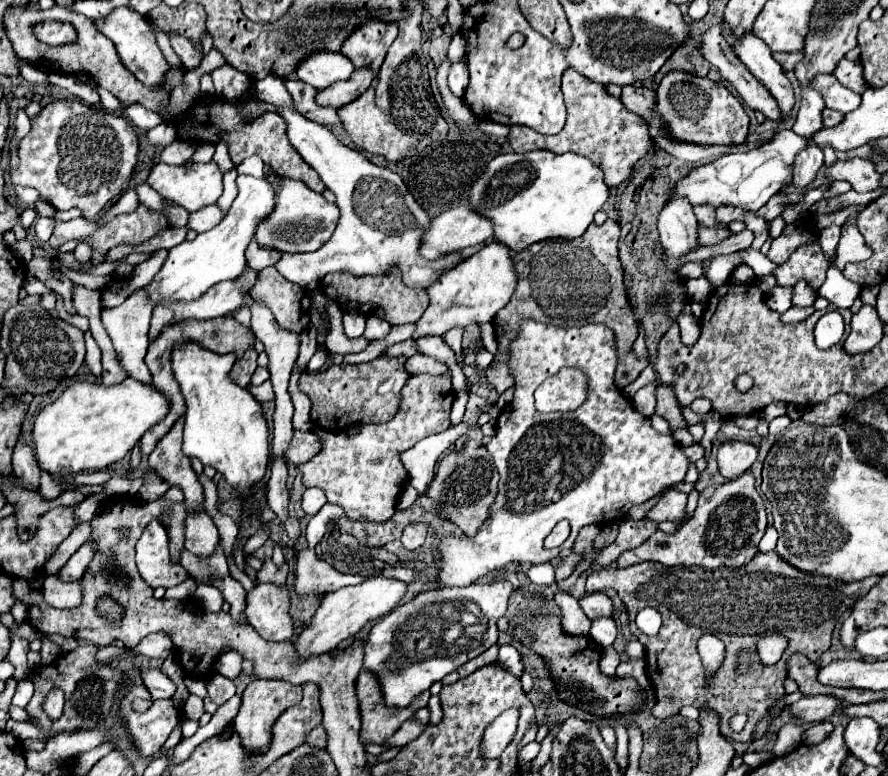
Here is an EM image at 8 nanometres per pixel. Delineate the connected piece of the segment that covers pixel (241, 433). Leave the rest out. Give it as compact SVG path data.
M180 345L172 353L172 369L186 399L184 453L214 467L236 491L244 495L244 499L248 499L250 489L266 475L268 425L262 417L260 403L244 387L232 383L228 373L234 361L234 353L216 355L198 345Z

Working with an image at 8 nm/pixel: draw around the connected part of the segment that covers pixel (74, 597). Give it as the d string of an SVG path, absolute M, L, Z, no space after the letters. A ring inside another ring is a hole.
M48 575L44 579L42 585L42 593L44 600L50 603L50 606L59 609L70 609L76 607L80 603L82 597L82 589L80 589L80 581L72 581L72 583L64 583L54 575Z

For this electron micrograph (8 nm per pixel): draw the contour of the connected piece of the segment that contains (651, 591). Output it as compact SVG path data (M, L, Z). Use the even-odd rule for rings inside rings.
M774 551L758 553L740 569L708 571L702 567L636 563L626 569L594 569L586 577L586 593L614 587L628 607L630 629L646 647L646 673L654 685L656 697L652 715L666 719L678 715L684 705L698 709L708 707L720 715L720 731L732 741L750 741L756 723L766 717L776 703L784 705L782 681L788 675L786 665L790 655L802 653L810 661L818 661L830 647L832 629L838 617L870 589L870 579L856 581L854 585L838 585L840 581L824 581L824 577L808 577L808 573L792 569L792 565L780 561ZM644 607L654 607L662 615L660 633L654 637L640 633L634 623L634 617ZM704 633L712 633L726 643L726 661L712 685L706 685L702 661L696 651L696 641ZM772 633L788 637L790 647L776 665L762 665L756 657L756 641ZM740 651L748 651L752 655L750 671L744 675L738 673ZM736 713L748 715L748 723L742 733L734 733L728 725L728 719Z

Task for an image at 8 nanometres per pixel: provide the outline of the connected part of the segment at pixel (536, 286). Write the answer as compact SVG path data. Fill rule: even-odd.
M606 219L604 225L592 223L578 239L544 239L522 253L514 253L512 261L518 285L510 303L494 317L498 349L508 353L508 337L516 333L516 325L520 325L524 317L544 321L548 325L604 323L616 331L616 345L620 353L620 365L616 369L614 383L618 389L630 385L640 371L650 365L650 359L638 359L632 349L638 337L638 325L622 283L618 237L620 225L614 219Z

